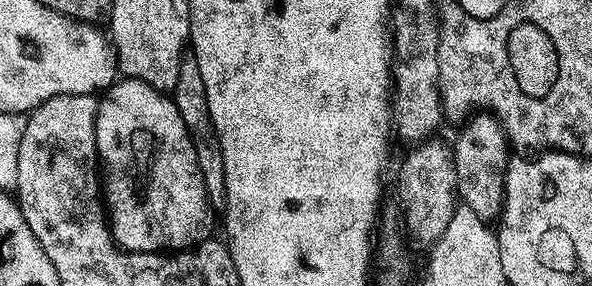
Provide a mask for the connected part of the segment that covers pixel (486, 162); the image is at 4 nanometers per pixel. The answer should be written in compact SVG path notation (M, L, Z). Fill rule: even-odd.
M482 113L475 117L478 118L467 133L460 134L452 145L452 158L456 164L456 192L459 200L475 213L496 215L504 207L504 177L510 164L510 147L507 134L496 124L491 114Z

